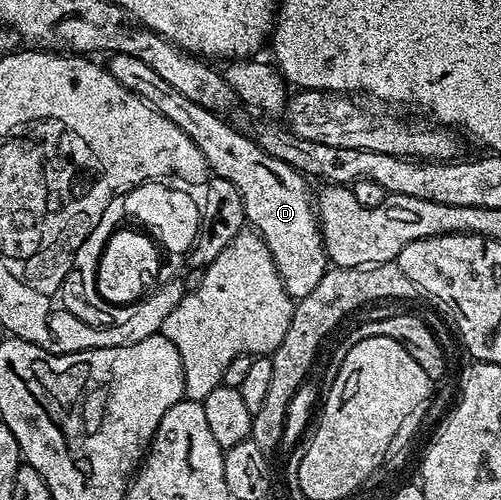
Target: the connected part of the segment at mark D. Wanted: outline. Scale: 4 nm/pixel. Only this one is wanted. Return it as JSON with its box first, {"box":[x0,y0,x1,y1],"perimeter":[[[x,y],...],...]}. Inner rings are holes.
{"box":[108,52,328,302],"perimeter":[[[123,52],[113,53],[109,60],[108,67],[112,78],[116,78],[116,82],[120,82],[124,90],[132,90],[132,94],[136,94],[141,100],[146,100],[160,114],[164,114],[168,122],[180,126],[180,130],[184,130],[184,134],[188,134],[188,138],[192,138],[192,142],[196,142],[196,146],[204,154],[209,171],[214,176],[232,182],[232,186],[240,190],[247,225],[257,232],[268,246],[290,299],[297,302],[308,294],[312,294],[312,290],[320,286],[320,278],[324,278],[328,270],[328,261],[326,247],[322,241],[322,227],[318,224],[316,204],[312,199],[312,188],[310,192],[309,186],[306,185],[309,184],[307,177],[297,172],[292,166],[288,166],[288,162],[280,162],[280,158],[268,154],[247,133],[245,136],[244,133],[237,132],[219,113],[208,110],[192,102],[192,98],[180,94],[180,90],[176,90],[169,82],[164,82],[164,78],[160,78],[160,74],[156,74],[156,70],[148,66],[148,62],[140,62],[140,58],[132,58],[132,54]]]}

